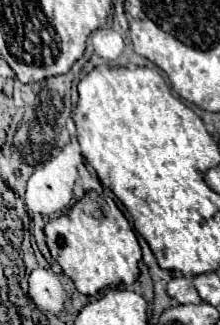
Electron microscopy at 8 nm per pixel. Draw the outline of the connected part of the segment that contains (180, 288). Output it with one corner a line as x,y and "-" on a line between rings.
185,276
173,278
169,282
169,286
167,286
167,294
173,300
177,300
179,304
201,304
203,302
201,296
199,296
199,292
195,290
193,280
191,278
185,278

